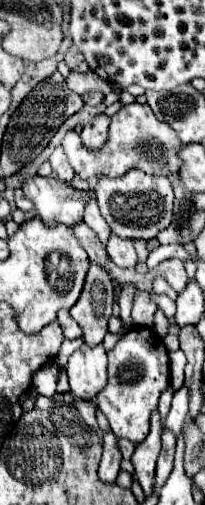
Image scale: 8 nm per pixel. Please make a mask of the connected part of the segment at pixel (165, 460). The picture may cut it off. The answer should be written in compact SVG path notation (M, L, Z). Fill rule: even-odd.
M165 428L163 432L163 450L157 460L157 470L155 470L155 488L161 488L165 484L165 478L169 478L173 470L173 456L175 456L175 436L171 430Z

